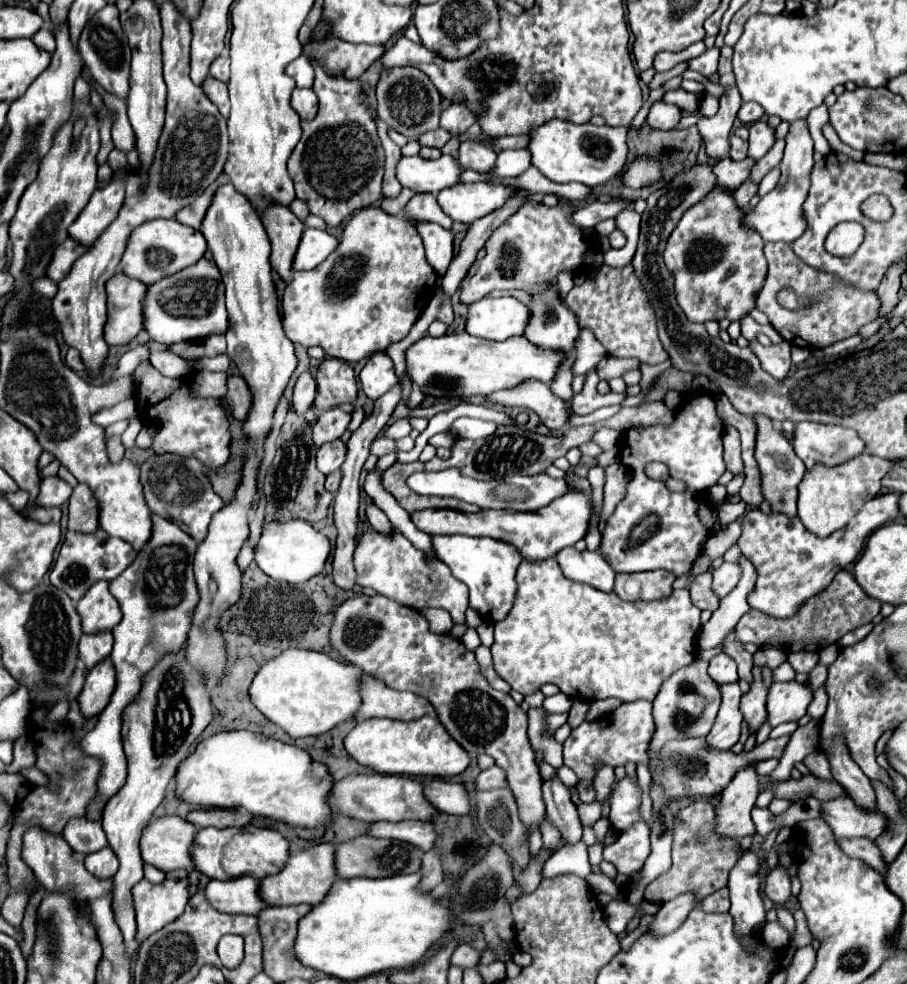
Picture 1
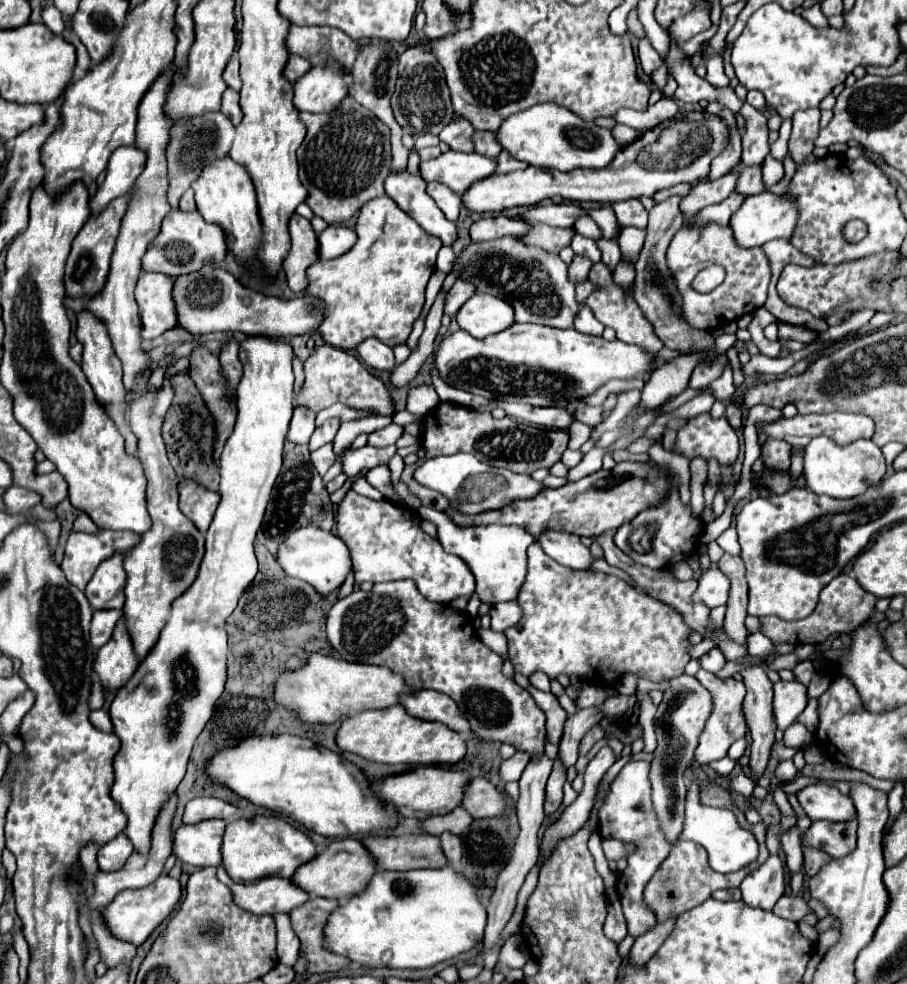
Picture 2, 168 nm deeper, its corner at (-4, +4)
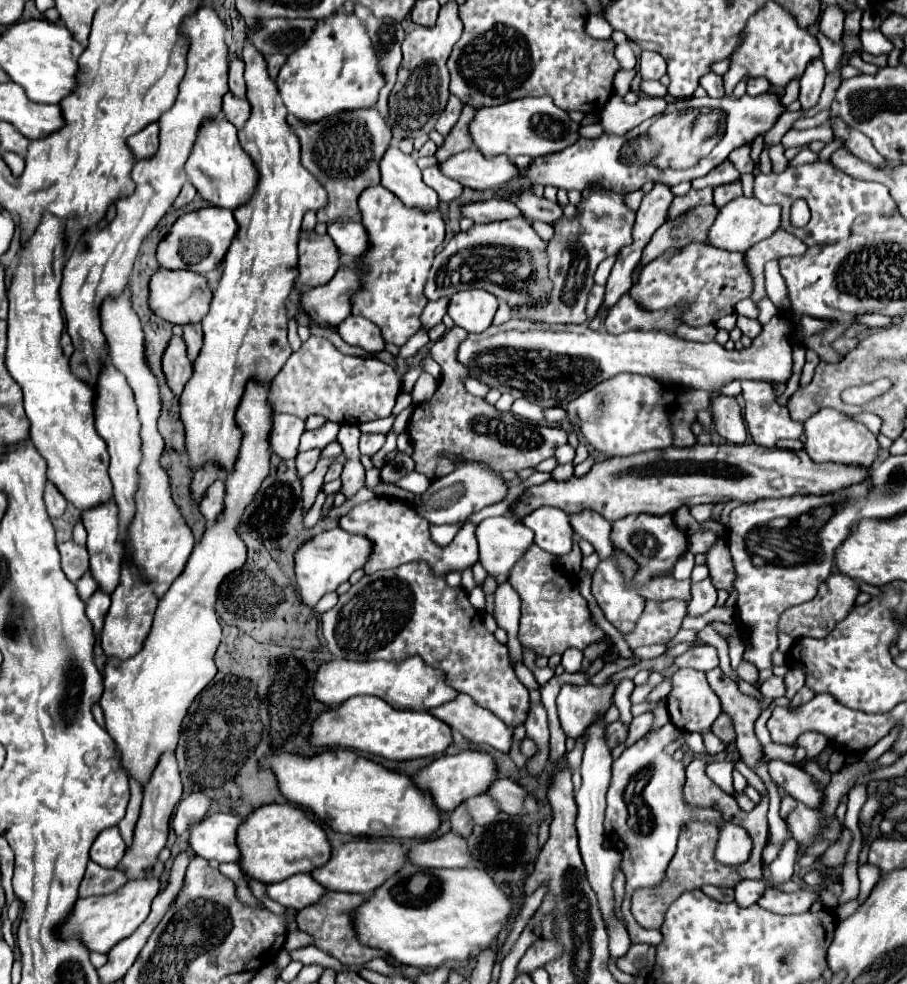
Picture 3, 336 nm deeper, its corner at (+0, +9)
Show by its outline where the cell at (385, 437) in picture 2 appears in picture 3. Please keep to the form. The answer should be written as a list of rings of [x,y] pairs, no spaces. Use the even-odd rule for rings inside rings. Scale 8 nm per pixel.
[[[362,434],[362,438],[360,438],[360,452],[364,456],[372,456],[384,446],[384,442],[386,442],[384,434]]]

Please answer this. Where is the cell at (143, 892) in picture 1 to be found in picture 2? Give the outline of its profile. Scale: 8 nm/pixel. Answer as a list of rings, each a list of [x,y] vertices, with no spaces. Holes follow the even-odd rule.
[[[160,875],[154,883],[142,887],[142,889],[124,889],[120,891],[114,901],[104,909],[104,917],[106,917],[106,925],[112,931],[112,935],[134,943],[134,945],[142,945],[148,935],[174,911],[176,903],[182,897],[182,887],[178,879],[172,879],[168,875]]]

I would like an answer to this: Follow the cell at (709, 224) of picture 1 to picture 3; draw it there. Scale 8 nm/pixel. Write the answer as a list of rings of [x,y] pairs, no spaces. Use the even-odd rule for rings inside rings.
[[[706,244],[686,246],[686,250],[668,250],[650,262],[638,282],[630,288],[630,296],[648,310],[680,306],[688,326],[716,324],[718,318],[732,314],[738,300],[748,298],[752,282],[744,264],[744,254],[730,254]]]

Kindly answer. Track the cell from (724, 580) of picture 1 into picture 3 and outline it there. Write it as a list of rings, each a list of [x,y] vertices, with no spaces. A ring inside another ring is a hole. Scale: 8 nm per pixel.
[[[710,578],[692,584],[692,600],[688,604],[688,616],[702,616],[716,606],[716,588]]]

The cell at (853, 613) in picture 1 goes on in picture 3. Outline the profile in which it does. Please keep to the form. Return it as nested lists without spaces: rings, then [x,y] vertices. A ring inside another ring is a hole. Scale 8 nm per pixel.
[[[832,574],[826,582],[822,582],[822,586],[818,588],[818,594],[806,602],[806,604],[798,604],[792,606],[790,610],[786,610],[778,622],[778,630],[786,632],[794,638],[802,638],[802,636],[810,636],[810,638],[826,638],[826,634],[830,634],[834,630],[834,626],[852,610],[856,596],[860,594],[858,582],[844,576],[844,574]]]

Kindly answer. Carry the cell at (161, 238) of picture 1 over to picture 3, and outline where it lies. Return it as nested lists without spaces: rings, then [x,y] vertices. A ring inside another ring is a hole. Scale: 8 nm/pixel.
[[[206,206],[202,210],[180,216],[172,224],[168,236],[158,244],[156,258],[160,266],[168,270],[184,268],[184,270],[194,270],[196,274],[206,274],[224,260],[232,240],[236,238],[236,232],[238,232],[238,224],[234,220],[234,214],[228,208]]]

